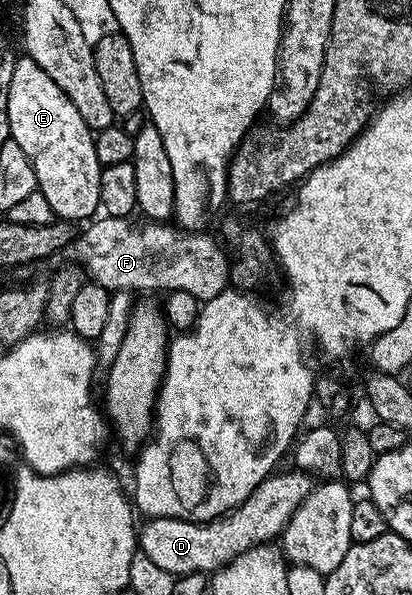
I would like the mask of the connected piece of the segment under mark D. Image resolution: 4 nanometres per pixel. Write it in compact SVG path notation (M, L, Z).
M290 468L287 474L275 472L230 513L207 523L185 522L179 518L151 518L143 521L143 526L141 523L136 542L141 553L147 554L156 565L164 568L164 572L172 572L176 576L209 575L228 565L236 556L248 552L248 548L273 543L311 489L312 478L307 471Z

